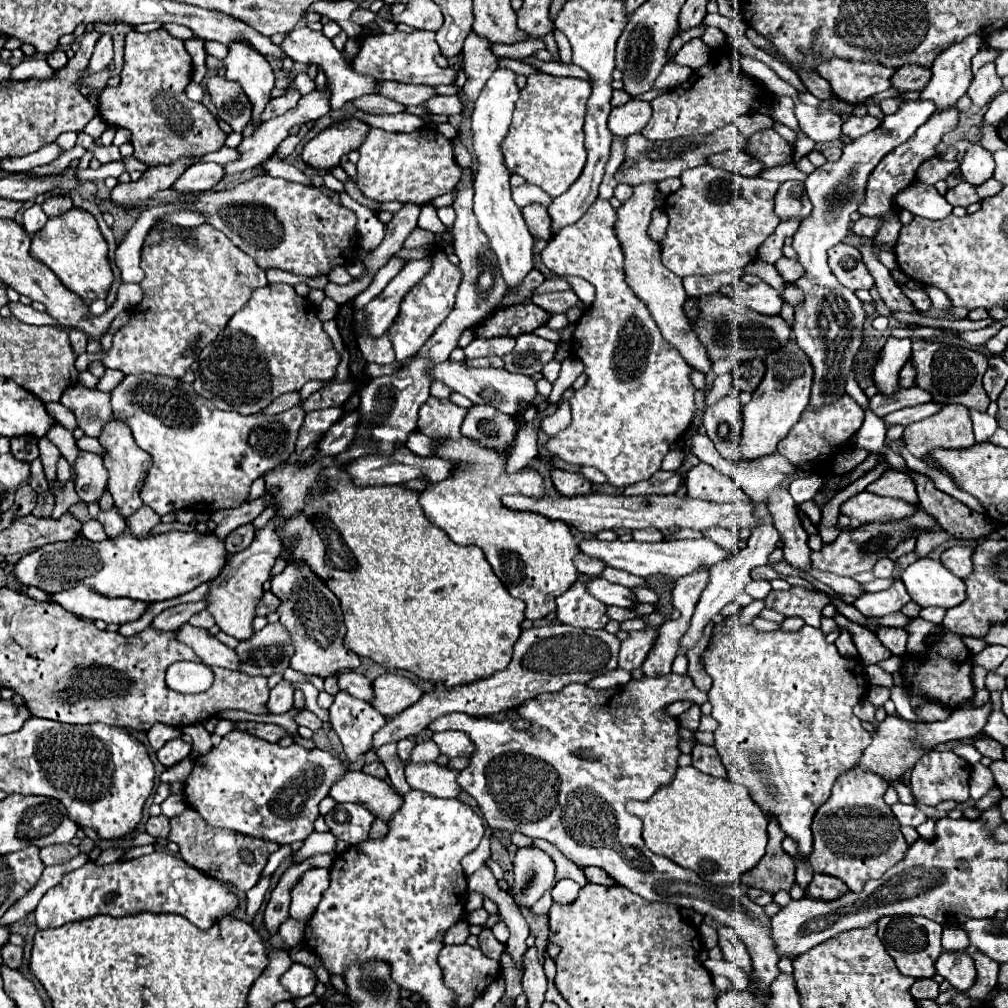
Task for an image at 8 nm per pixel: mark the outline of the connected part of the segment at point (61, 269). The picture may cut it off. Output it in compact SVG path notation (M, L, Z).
M72 207L68 213L62 213L60 217L50 217L44 229L40 229L36 237L32 237L30 253L38 257L38 261L44 263L48 269L52 269L56 277L62 281L62 285L80 295L84 303L90 305L92 301L106 297L106 291L112 283L108 245L98 229L96 219L88 211Z

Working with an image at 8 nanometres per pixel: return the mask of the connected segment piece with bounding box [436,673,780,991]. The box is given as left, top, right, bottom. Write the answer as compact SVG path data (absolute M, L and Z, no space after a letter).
M672 673L668 677L644 677L608 691L594 691L586 685L574 683L558 693L538 695L516 707L516 715L532 721L532 729L528 729L528 733L514 729L508 719L500 723L494 719L468 717L466 713L442 715L436 721L462 721L462 727L470 727L470 737L478 737L472 767L458 773L458 783L478 801L478 807L490 827L510 833L520 831L532 839L546 839L556 845L568 861L578 867L596 865L616 883L648 901L686 907L700 915L714 917L720 925L732 927L752 957L754 977L764 991L770 991L770 983L780 973L780 957L776 957L776 947L772 945L772 929L768 929L770 915L766 915L764 907L754 905L754 901L750 901L736 885L708 885L708 881L704 883L698 875L676 865L668 857L658 857L652 853L642 839L642 821L628 815L624 809L628 799L648 801L660 785L668 785L674 779L674 771L678 767L676 761L680 755L678 721L666 717L664 707L682 699L708 701L708 693L696 689L688 675Z

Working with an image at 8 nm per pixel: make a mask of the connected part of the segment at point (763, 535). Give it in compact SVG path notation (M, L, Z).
M758 501L754 503L756 505L756 517L764 517L764 525L758 525L756 529L750 529L750 539L748 539L748 545L746 549L742 549L734 559L728 559L728 561L720 561L720 565L714 565L710 569L710 583L708 587L702 591L702 597L696 605L696 611L692 615L692 621L690 621L690 627L688 631L684 633L684 637L680 639L680 653L686 655L692 647L698 645L698 641L702 639L704 635L704 627L710 623L710 619L714 615L718 615L728 603L732 603L736 599L738 593L744 591L744 587L752 581L750 579L750 571L754 567L760 567L760 565L766 565L768 563L768 557L770 553L776 549L776 543L780 539L780 535L776 533L776 527L772 525L772 513L768 513L768 503L766 501Z

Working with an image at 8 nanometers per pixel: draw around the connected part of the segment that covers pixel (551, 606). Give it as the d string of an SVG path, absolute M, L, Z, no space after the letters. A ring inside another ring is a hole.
M460 437L460 441L434 441L434 455L440 453L440 457L448 457L448 461L460 461L464 469L460 473L452 473L448 481L432 483L424 481L426 489L420 493L420 505L426 513L426 517L440 529L448 533L448 537L458 543L458 545L478 545L488 563L492 565L494 573L500 577L500 581L506 585L512 597L518 597L526 603L526 619L542 619L548 613L556 609L554 599L562 593L566 593L572 587L572 581L576 581L576 567L572 559L580 553L578 543L572 537L570 525L566 521L550 521L548 517L532 511L514 511L508 509L502 503L504 495L530 495L530 497L544 497L546 487L544 487L544 477L532 469L532 467L522 467L514 473L506 471L508 457L512 455L514 445L508 451L492 451L492 447L480 445L478 441L472 441L468 437Z

